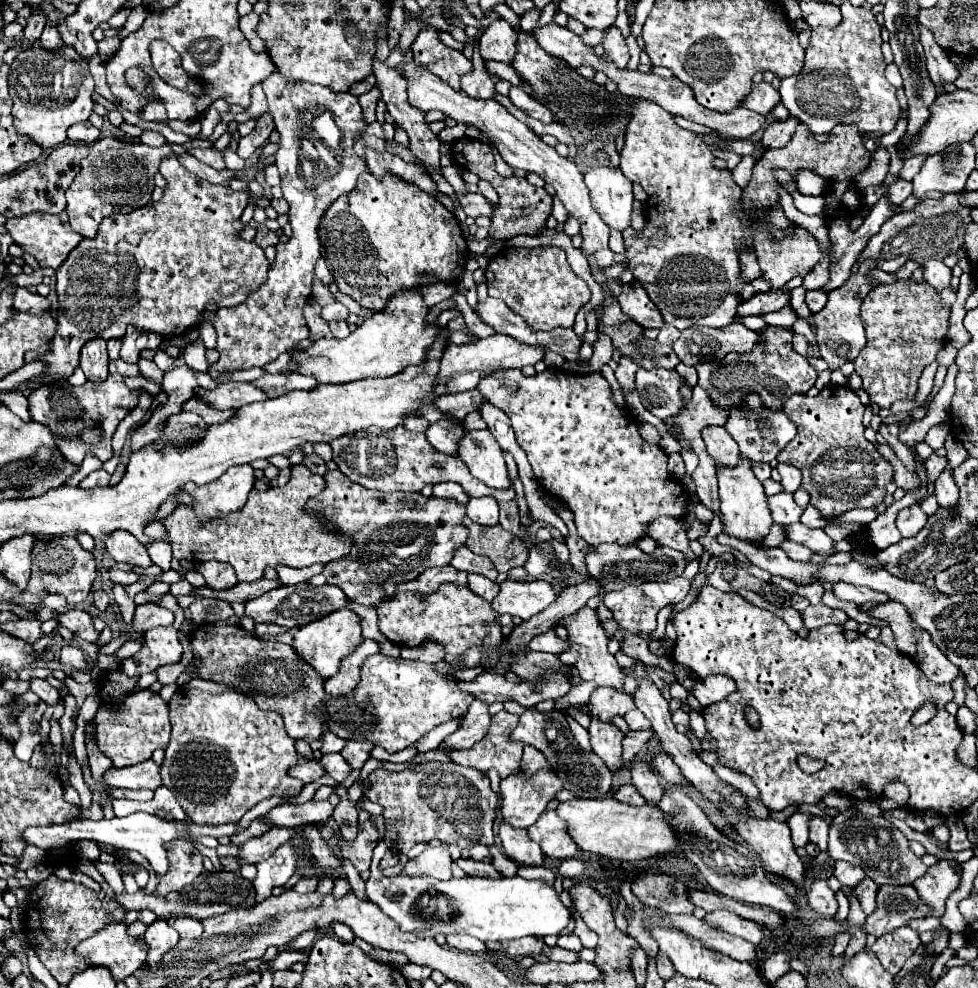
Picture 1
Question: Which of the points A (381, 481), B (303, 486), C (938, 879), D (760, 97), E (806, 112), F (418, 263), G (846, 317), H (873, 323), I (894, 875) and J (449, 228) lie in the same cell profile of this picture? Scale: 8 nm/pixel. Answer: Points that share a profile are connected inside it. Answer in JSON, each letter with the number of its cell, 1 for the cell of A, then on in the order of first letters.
{"A":1,"B":2,"C":3,"D":4,"E":5,"F":6,"G":7,"H":8,"I":9,"J":6}

